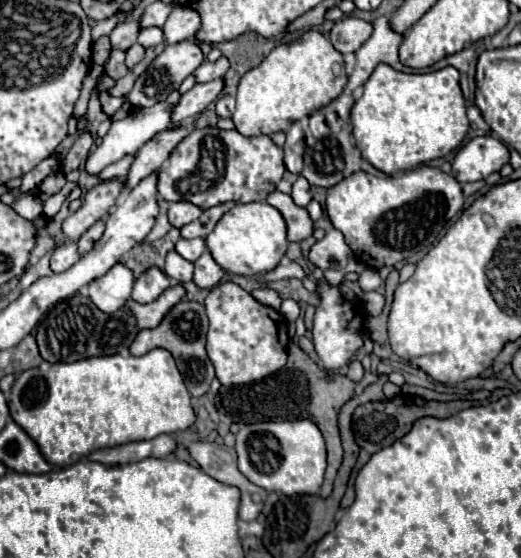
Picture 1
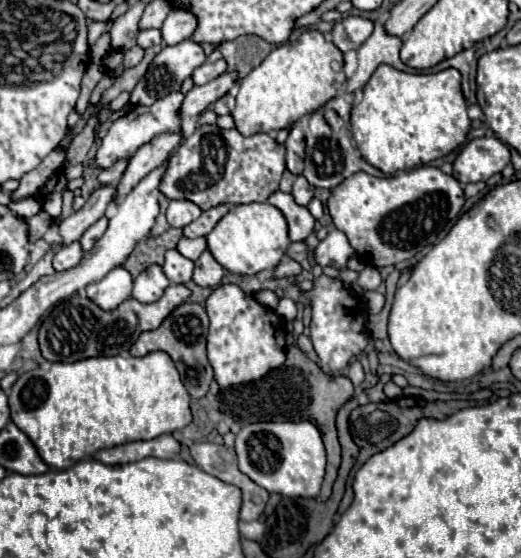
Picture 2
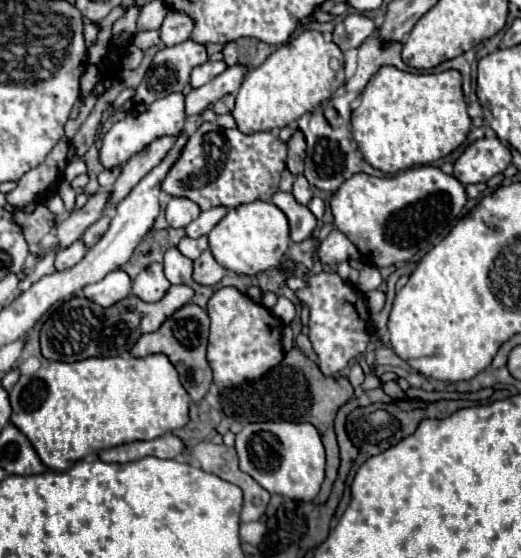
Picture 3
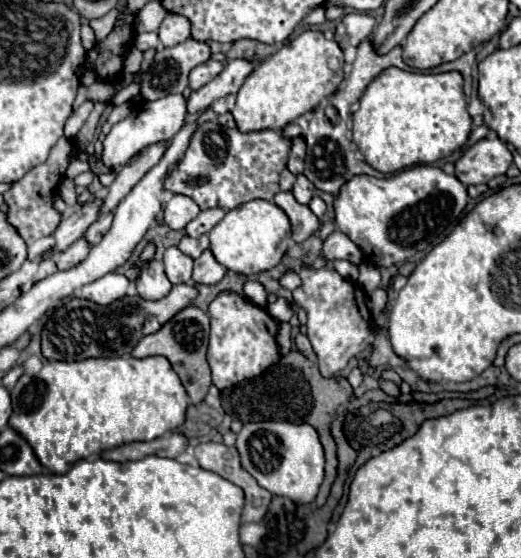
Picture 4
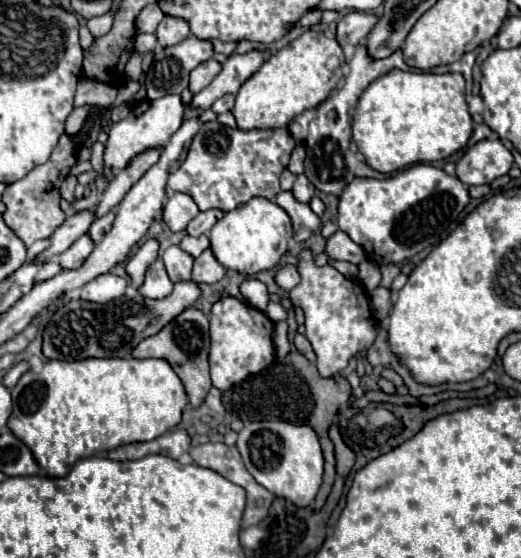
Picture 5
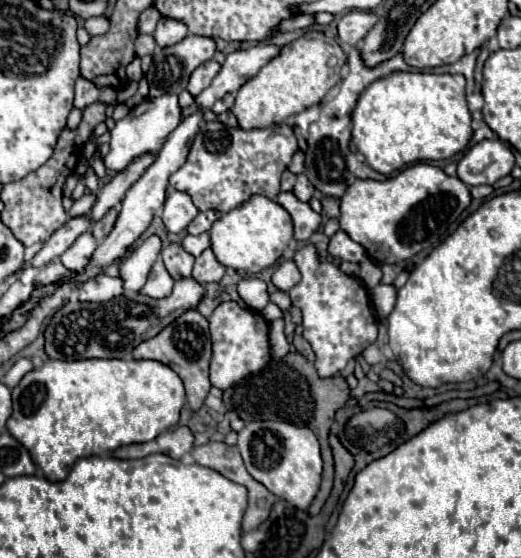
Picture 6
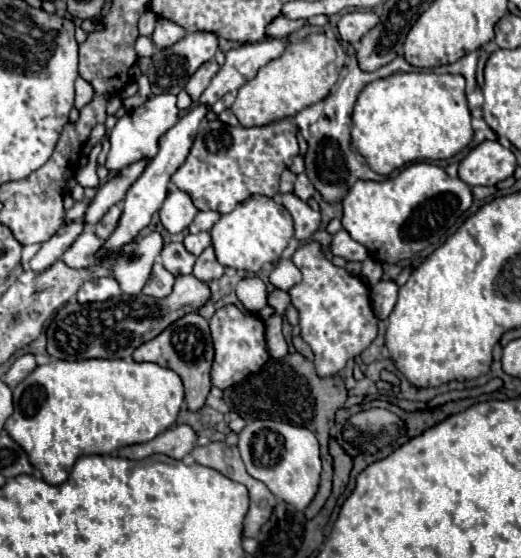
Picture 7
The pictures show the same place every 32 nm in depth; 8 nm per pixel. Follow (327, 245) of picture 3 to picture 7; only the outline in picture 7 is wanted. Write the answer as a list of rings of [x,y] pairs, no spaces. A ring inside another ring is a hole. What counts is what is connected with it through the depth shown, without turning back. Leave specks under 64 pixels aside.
[[[340,230],[332,236],[332,244],[330,244],[330,252],[334,256],[340,256],[344,260],[350,260],[350,262],[364,262],[368,258],[368,252],[362,244],[354,242],[350,238],[350,234],[346,230]]]

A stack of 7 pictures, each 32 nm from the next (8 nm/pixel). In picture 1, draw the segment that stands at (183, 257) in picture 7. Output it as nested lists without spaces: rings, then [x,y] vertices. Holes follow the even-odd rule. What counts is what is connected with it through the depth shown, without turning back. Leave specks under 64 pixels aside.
[[[174,250],[168,252],[166,256],[166,276],[178,284],[182,282],[190,282],[192,280],[192,272],[194,272],[194,264],[184,260],[182,256],[178,256]]]

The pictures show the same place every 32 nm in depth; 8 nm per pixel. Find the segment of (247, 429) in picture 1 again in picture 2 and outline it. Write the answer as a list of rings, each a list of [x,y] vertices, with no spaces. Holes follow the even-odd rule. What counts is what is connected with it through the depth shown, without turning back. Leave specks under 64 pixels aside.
[[[308,420],[246,424],[236,434],[236,454],[240,472],[268,492],[302,498],[312,498],[320,492],[326,468],[326,450],[318,428]]]

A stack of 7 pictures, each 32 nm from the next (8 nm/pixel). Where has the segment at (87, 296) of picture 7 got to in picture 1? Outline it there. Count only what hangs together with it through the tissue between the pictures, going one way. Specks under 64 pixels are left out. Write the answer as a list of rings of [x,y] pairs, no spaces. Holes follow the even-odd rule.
[[[120,260],[104,276],[88,284],[88,296],[102,312],[112,314],[130,300],[132,286],[134,272]]]

